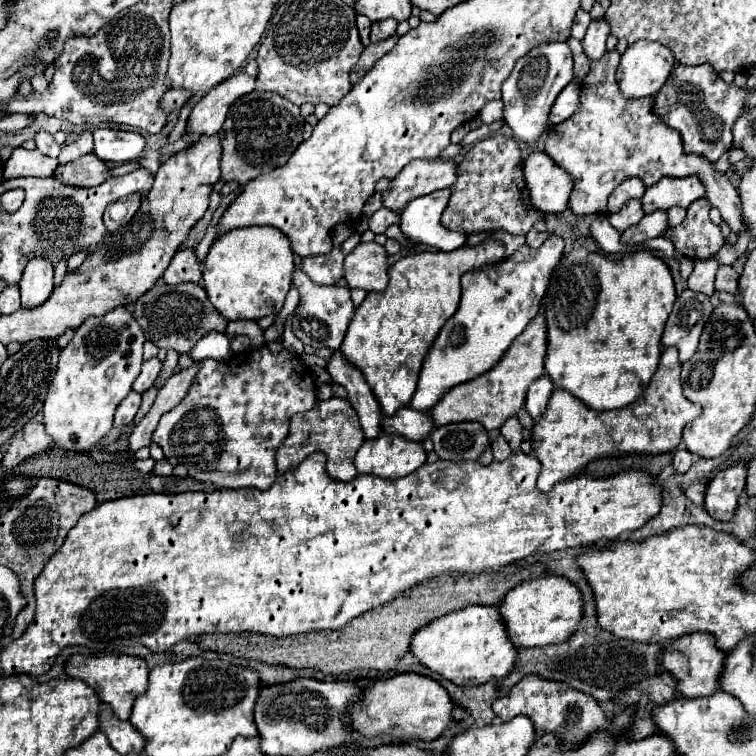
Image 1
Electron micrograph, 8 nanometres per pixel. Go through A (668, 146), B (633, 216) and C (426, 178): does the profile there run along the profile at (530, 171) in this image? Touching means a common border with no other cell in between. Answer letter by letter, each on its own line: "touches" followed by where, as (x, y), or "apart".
A: touches (563, 170)
B: apart
C: apart

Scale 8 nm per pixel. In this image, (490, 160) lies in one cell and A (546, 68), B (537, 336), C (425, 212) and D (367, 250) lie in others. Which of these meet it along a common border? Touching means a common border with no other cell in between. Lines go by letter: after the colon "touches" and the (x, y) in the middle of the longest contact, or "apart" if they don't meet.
A: touches (516, 139)
B: apart
C: touches (441, 215)
D: apart

